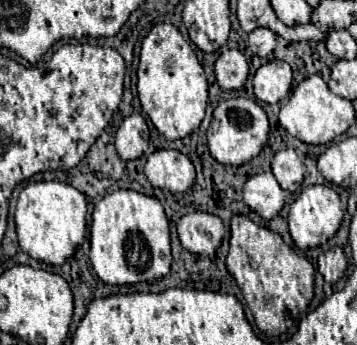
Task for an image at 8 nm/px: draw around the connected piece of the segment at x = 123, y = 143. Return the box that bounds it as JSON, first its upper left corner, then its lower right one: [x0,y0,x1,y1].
[116,114,150,162]

